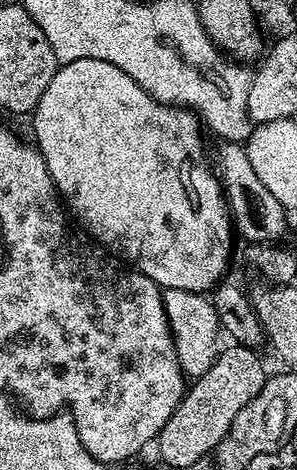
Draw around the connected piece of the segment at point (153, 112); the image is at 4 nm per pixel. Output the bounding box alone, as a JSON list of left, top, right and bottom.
[32,59,232,295]

